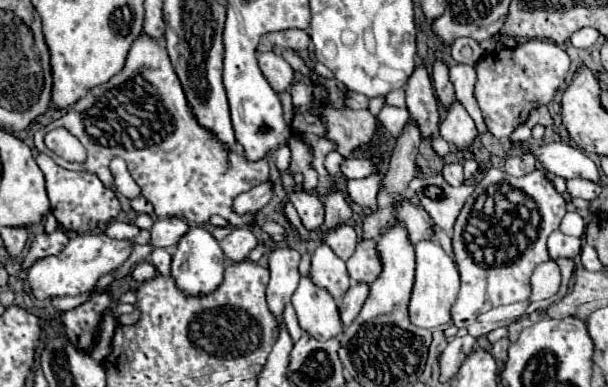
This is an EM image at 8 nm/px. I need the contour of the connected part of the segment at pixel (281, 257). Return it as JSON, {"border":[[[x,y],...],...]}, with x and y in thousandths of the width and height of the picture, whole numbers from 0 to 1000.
{"border":[[[456,643],[442,659],[446,726],[439,736],[439,788],[459,835],[465,835],[462,824],[465,793],[472,778],[479,778],[479,762],[495,721],[488,700],[492,669],[495,669],[492,654],[482,643]]]}

